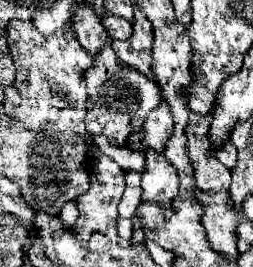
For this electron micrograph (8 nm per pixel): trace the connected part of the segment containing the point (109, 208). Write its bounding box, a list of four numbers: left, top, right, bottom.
[73,146,125,242]

